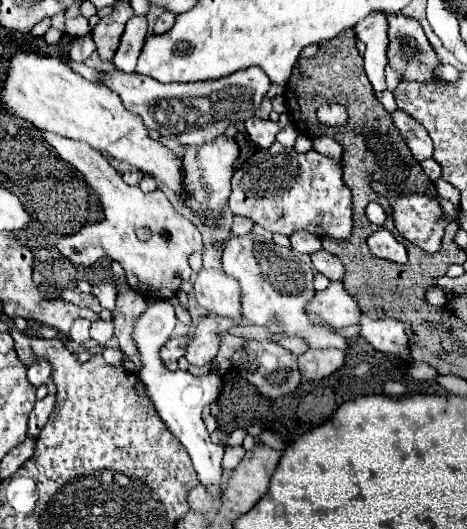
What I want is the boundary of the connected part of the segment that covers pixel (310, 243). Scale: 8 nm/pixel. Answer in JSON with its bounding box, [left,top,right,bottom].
[290,231,322,253]

